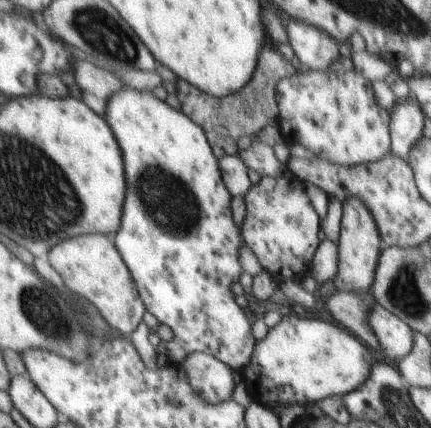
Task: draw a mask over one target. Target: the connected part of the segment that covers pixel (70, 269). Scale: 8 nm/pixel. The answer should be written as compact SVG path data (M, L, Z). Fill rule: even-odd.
M81 234L73 236L60 242L50 249L48 262L54 271L59 274L65 286L80 297L88 299L101 313L109 324L117 330L118 334L126 338L142 324L147 308L138 290L133 273L130 272L129 265L118 250L117 244L112 237L103 234Z

